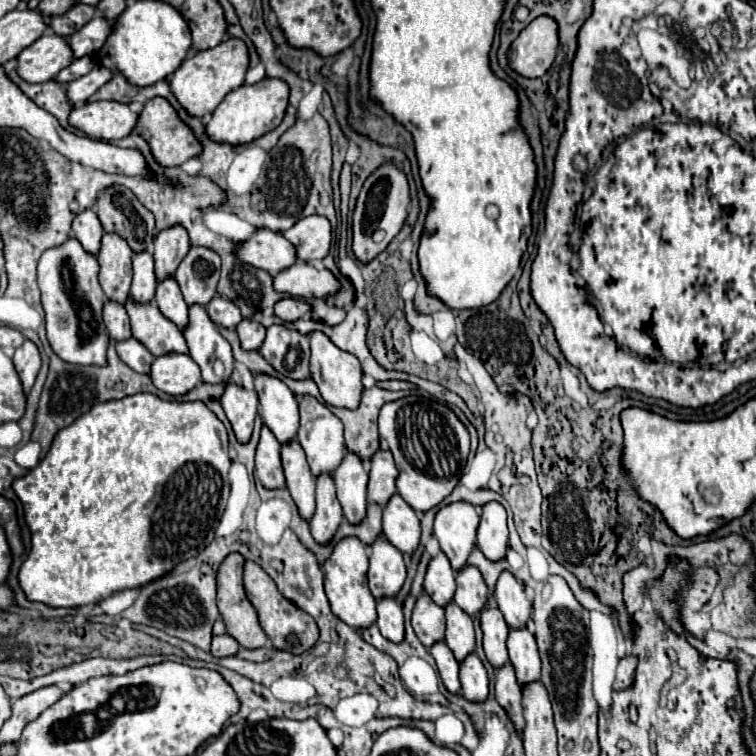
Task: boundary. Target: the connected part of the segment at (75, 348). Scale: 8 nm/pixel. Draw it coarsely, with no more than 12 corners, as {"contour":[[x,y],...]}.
{"contour":[[78,239],[38,261],[52,351],[106,365],[98,261]]}

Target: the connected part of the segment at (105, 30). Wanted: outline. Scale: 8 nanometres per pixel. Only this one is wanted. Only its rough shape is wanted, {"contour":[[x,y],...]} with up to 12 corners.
{"contour":[[98,13],[68,39],[74,59],[104,45],[110,23]]}

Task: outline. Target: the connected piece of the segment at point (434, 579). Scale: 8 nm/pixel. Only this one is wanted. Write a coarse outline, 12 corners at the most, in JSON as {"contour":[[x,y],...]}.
{"contour":[[444,553],[430,561],[424,591],[440,607],[456,591],[454,569]]}

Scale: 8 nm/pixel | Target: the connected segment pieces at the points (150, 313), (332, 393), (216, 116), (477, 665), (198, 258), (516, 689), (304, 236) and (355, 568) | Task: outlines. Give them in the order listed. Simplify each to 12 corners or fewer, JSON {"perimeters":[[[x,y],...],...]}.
{"perimeters":[[[126,301],[132,335],[154,355],[188,353],[156,305]],[[310,335],[310,371],[328,407],[358,409],[360,361]],[[262,79],[228,93],[206,123],[218,143],[276,129],[288,85]],[[476,653],[460,665],[462,695],[488,697],[488,675]],[[190,247],[174,273],[188,305],[216,295],[220,257]],[[510,663],[496,671],[496,701],[518,735],[524,729],[522,689]],[[326,217],[296,221],[284,237],[298,261],[320,267],[332,231]],[[344,537],[324,563],[332,613],[352,629],[376,623],[368,555]]]}

